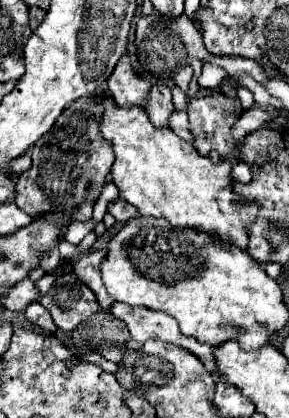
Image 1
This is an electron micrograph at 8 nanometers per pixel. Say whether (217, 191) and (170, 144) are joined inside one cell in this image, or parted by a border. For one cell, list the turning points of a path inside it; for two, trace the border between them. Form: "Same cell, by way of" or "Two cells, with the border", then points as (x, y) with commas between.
Same cell, by way of (195, 173)

